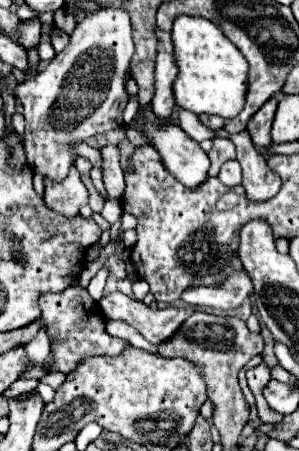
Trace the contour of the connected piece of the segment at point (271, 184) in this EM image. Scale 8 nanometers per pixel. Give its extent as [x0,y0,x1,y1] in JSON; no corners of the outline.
[224,130,282,202]

